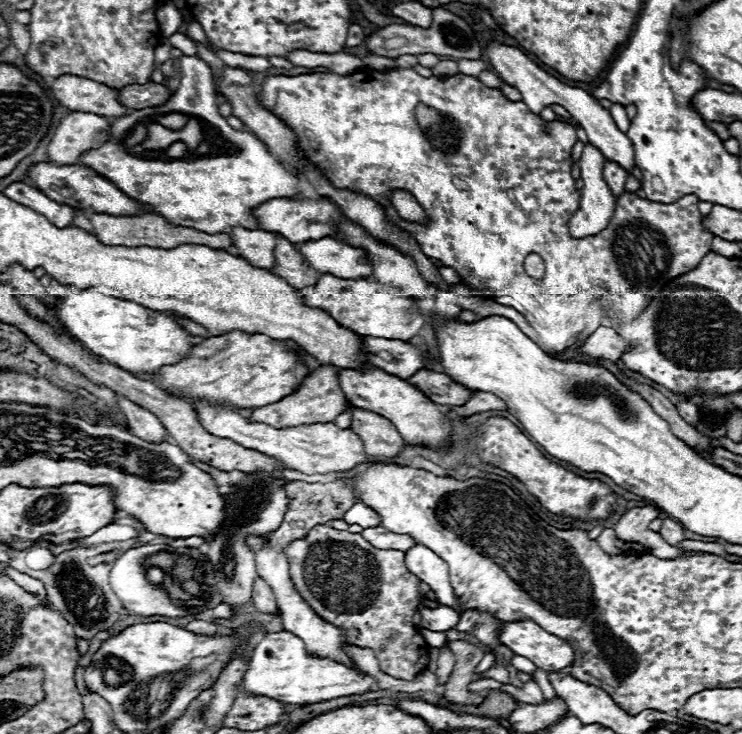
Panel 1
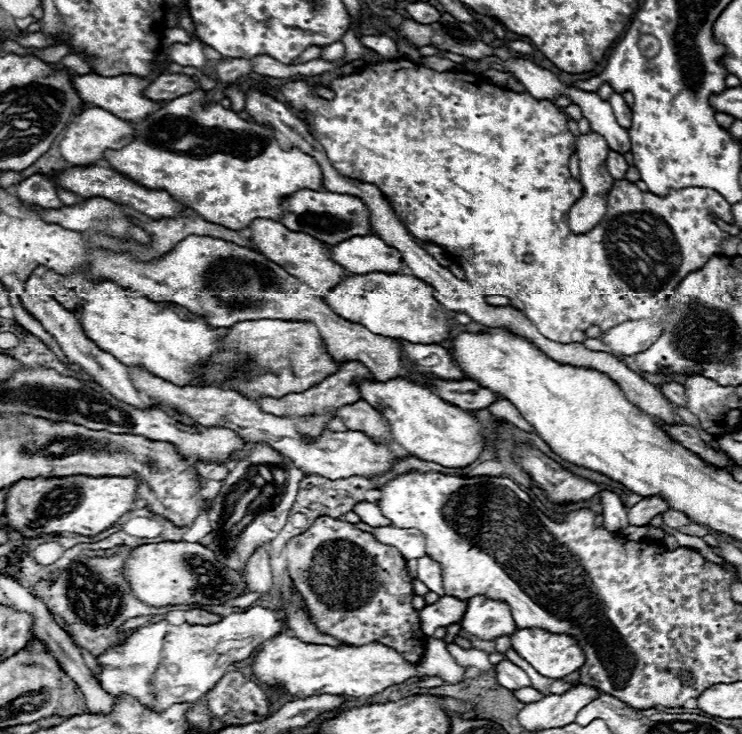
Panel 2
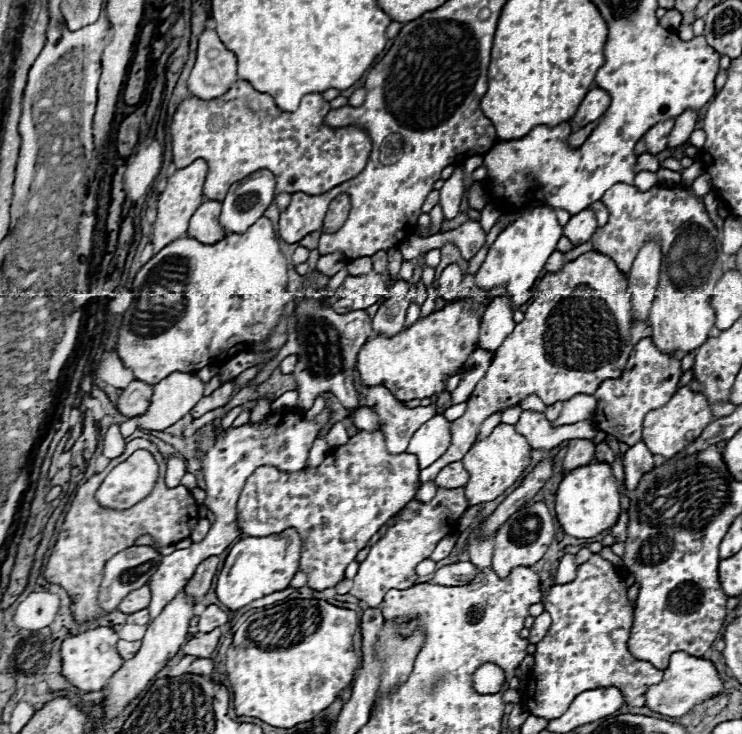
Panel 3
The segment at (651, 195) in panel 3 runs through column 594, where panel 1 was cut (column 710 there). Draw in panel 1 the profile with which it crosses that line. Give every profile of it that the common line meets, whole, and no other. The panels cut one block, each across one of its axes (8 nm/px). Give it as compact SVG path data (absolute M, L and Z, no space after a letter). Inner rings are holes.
M396 68L396 70L390 70L390 72L360 70L360 72L354 72L354 74L348 74L348 76L338 76L338 74L300 74L300 76L294 76L294 78L290 78L290 76L268 76L264 80L264 84L262 84L262 90L260 90L258 98L262 100L262 104L266 108L270 108L274 114L278 114L288 124L289 128L296 134L300 144L299 147L306 152L309 161L316 162L326 172L328 180L336 188L350 188L350 190L362 192L362 194L368 194L374 200L378 200L380 204L384 204L386 212L388 212L388 218L394 224L398 224L400 228L408 230L414 236L414 240L420 244L422 252L428 258L434 258L434 260L442 262L444 266L454 268L460 274L460 278L466 280L466 286L472 286L487 298L496 298L496 296L506 294L506 296L518 300L526 308L526 314L534 318L536 332L540 334L540 340L544 344L550 344L554 350L564 350L568 346L568 338L574 336L574 314L576 314L575 320L577 320L577 316L580 316L580 310L582 310L580 321L582 319L582 327L585 328L586 310L592 300L600 300L602 308L606 304L612 306L618 320L630 322L630 320L638 318L646 310L646 306L650 304L654 294L658 294L664 288L664 284L668 284L672 278L678 278L680 274L686 274L688 270L694 270L700 264L700 258L704 258L704 254L708 254L712 250L714 234L704 228L702 218L700 218L700 210L698 210L700 198L696 198L694 194L688 194L688 196L684 196L684 198L680 198L680 200L676 200L672 204L658 204L658 202L644 200L644 198L636 196L636 192L624 190L616 200L616 208L614 208L614 216L612 216L610 224L600 234L588 236L588 238L572 238L570 232L568 232L568 220L570 220L570 214L576 212L578 202L580 202L580 190L574 186L574 178L572 178L572 172L570 172L570 166L572 166L570 152L572 152L572 146L576 142L576 128L570 126L568 122L552 120L552 122L546 122L548 132L544 132L544 128L542 128L544 120L538 114L534 114L522 100L512 102L500 90L484 86L474 76L456 74L456 76L448 76L448 78L436 78L436 76L424 78L418 72L414 72L412 68ZM418 104L424 104L424 106L434 110L436 118L428 118L430 126L420 126L418 124L418 120L416 120L416 106ZM394 190L404 190L404 192L412 194L416 198L416 202L424 208L424 212L428 216L428 224L408 222L408 220L400 218L400 214L396 212L396 208L390 202L390 196L392 196ZM530 252L540 254L542 260L548 266L548 274L542 280L530 278L526 274L526 270L524 270L524 258Z

